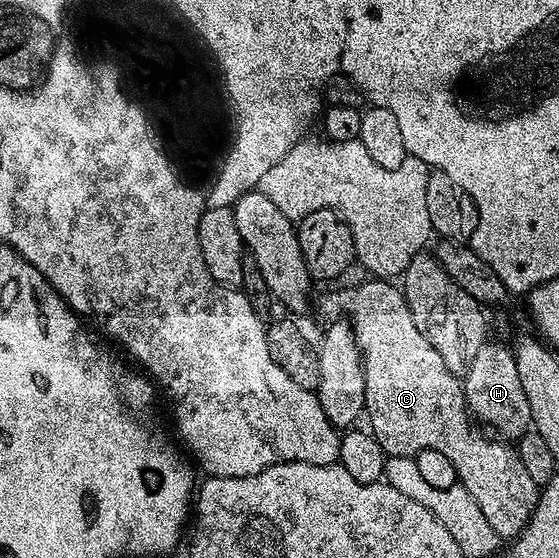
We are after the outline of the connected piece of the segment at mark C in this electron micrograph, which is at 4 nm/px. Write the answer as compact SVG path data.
M367 279L361 284L354 285L353 288L326 293L320 308L328 318L343 314L351 323L352 333L356 335L356 345L360 347L360 359L364 366L366 382L364 410L372 437L382 446L385 457L414 458L422 450L434 450L450 458L458 483L466 490L470 490L470 498L478 502L482 514L486 514L486 522L494 526L497 536L501 538L519 536L528 527L528 520L534 514L536 503L540 501L541 489L533 478L530 478L529 471L522 464L522 458L511 443L500 438L491 440L488 436L476 436L477 425L464 402L461 377L451 372L446 362L442 362L442 354L438 354L438 350L434 350L434 346L430 346L430 342L422 338L421 331L414 326L413 315L410 314L410 306L407 305L403 291L397 285L395 288L392 285L395 283L387 279Z

